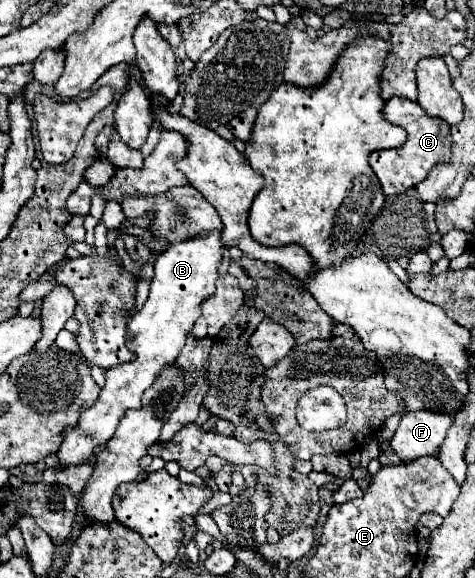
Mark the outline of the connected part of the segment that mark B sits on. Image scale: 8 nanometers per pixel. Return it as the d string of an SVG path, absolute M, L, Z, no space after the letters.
M212 231L208 235L200 235L198 239L168 245L168 249L156 259L156 273L150 285L148 299L128 323L128 331L132 335L128 345L136 353L136 357L132 363L116 365L106 371L106 387L102 389L100 397L92 407L80 411L76 429L64 435L64 443L58 451L62 465L88 463L92 451L114 435L124 411L142 407L140 399L144 391L152 387L162 369L176 361L180 349L186 343L186 333L200 317L202 301L214 293L214 281L218 279L222 251L224 245L220 241L220 231Z

